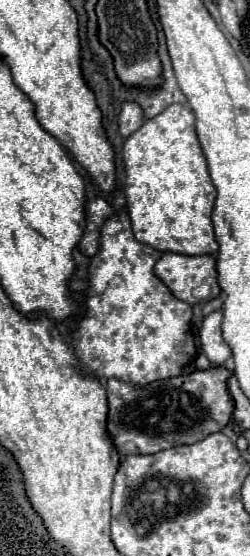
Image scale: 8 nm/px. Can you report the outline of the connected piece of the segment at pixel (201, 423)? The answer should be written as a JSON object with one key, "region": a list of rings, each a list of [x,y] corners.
{"region":[[[212,365],[204,371],[194,371],[190,375],[170,377],[164,381],[154,381],[146,387],[132,387],[120,379],[108,379],[108,431],[114,435],[114,445],[120,451],[120,455],[146,455],[146,453],[158,453],[170,447],[178,445],[192,445],[196,441],[202,441],[204,437],[222,431],[230,421],[234,413],[234,401],[228,393],[228,381],[232,377],[232,371],[224,365]]]}

